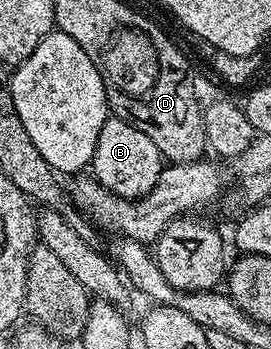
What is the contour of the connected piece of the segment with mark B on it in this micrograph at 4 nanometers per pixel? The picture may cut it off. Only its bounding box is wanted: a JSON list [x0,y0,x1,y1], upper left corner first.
[92,117,164,199]

